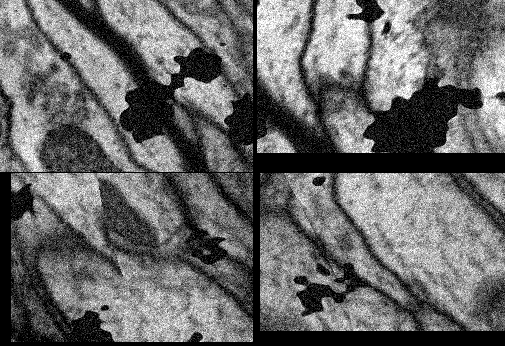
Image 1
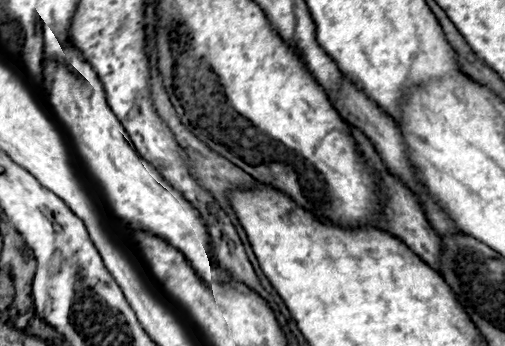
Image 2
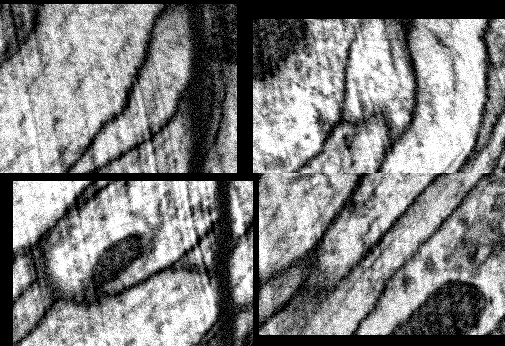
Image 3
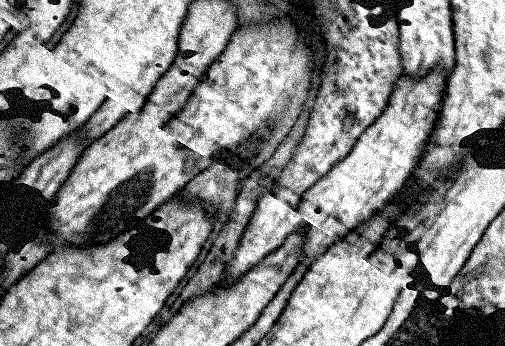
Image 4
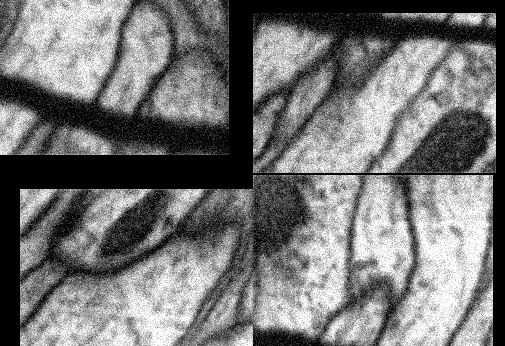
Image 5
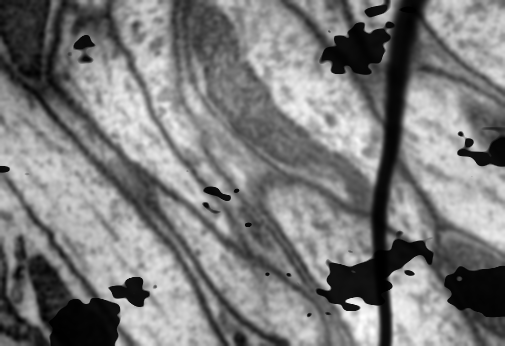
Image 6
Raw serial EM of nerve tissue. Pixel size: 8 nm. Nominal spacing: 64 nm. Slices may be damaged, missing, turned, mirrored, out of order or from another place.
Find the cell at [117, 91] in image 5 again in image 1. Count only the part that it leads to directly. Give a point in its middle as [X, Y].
[306, 177]

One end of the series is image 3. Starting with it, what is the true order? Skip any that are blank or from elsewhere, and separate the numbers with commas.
3, 5, 1, 4, 2, 6

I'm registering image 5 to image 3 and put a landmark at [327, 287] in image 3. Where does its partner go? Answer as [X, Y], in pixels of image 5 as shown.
[335, 120]

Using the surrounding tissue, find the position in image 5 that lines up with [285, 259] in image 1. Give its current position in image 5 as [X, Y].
[185, 97]

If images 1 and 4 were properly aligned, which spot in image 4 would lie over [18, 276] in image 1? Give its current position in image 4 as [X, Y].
[220, 246]

